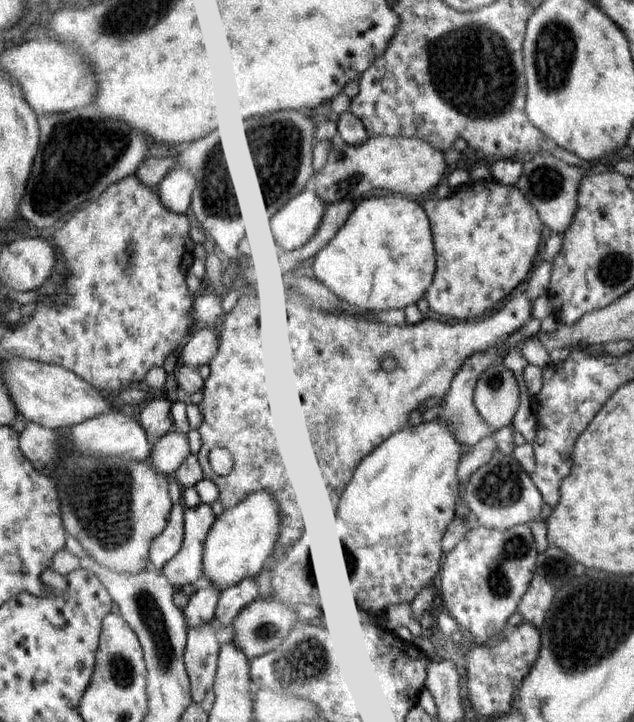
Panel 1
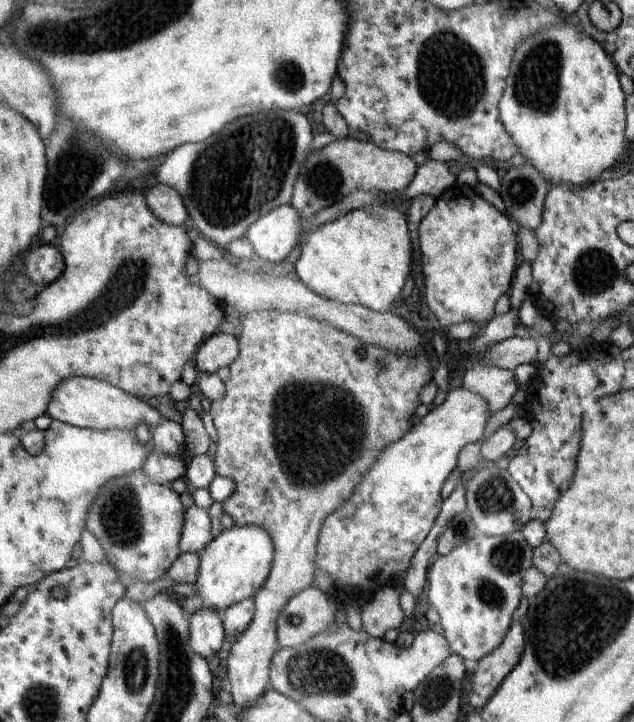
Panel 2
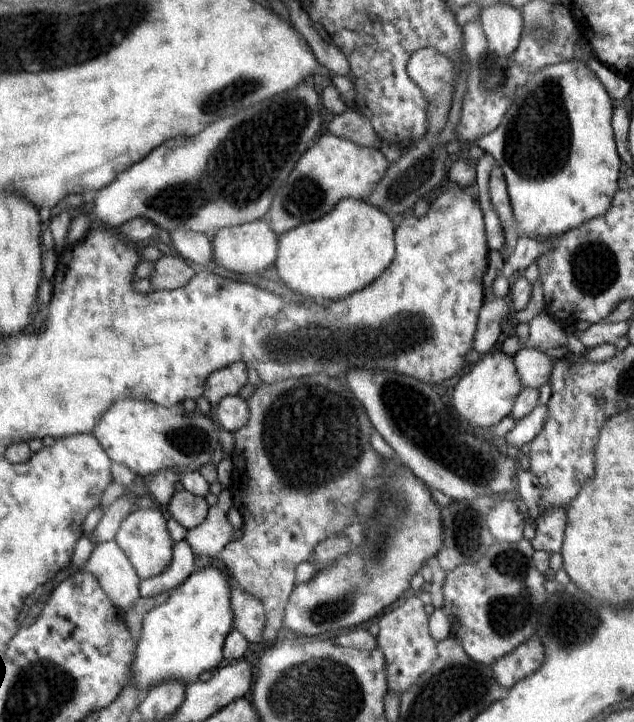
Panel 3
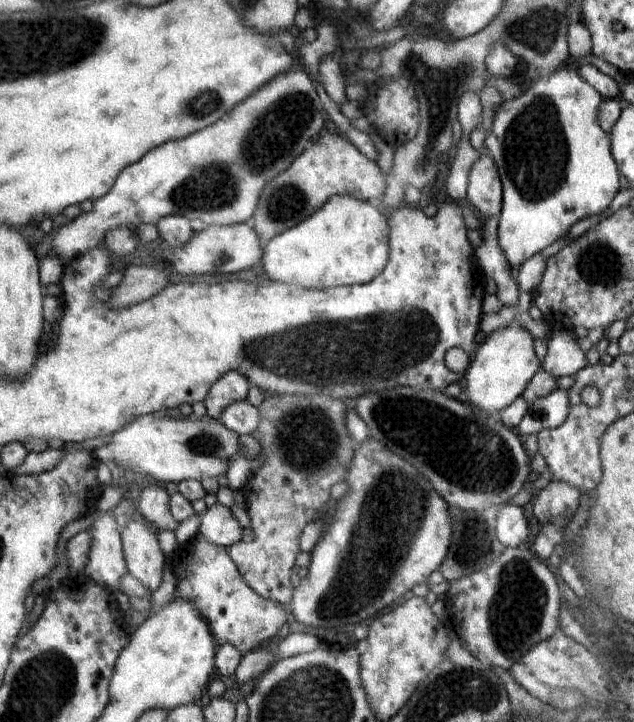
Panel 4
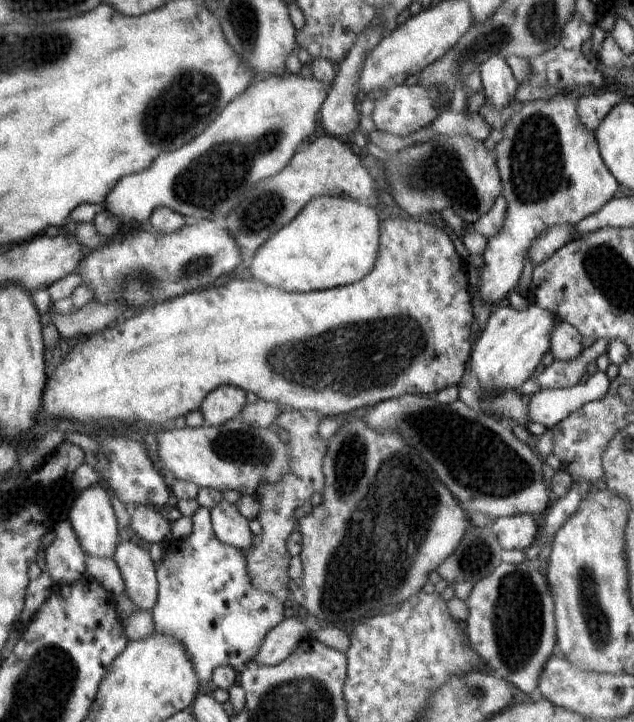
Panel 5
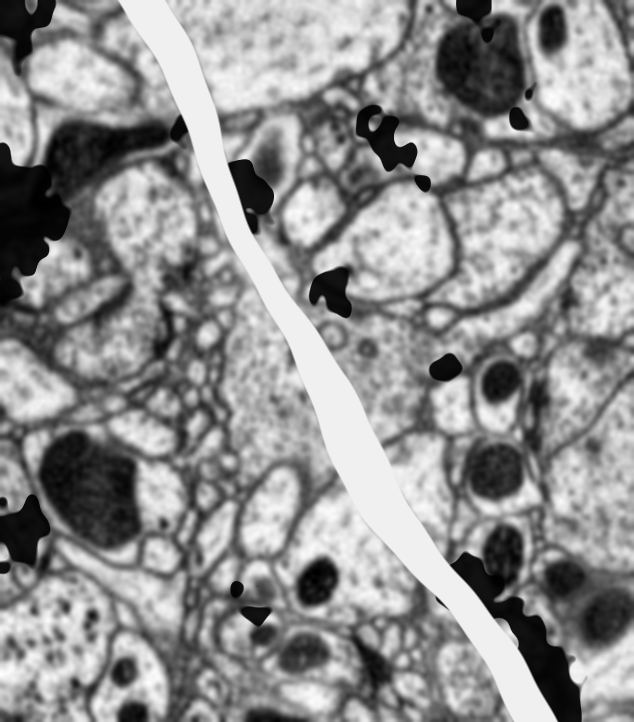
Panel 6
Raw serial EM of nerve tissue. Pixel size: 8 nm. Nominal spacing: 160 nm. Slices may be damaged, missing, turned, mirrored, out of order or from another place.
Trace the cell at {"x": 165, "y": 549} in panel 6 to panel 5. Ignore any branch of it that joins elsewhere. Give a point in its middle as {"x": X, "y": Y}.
{"x": 231, "y": 528}

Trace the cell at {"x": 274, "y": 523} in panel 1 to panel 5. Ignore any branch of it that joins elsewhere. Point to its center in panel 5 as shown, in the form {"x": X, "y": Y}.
{"x": 155, "y": 679}

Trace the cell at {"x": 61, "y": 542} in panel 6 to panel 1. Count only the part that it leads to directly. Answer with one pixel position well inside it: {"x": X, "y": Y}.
{"x": 146, "y": 600}

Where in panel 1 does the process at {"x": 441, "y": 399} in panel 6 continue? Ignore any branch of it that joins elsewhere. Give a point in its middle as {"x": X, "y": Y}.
{"x": 459, "y": 413}

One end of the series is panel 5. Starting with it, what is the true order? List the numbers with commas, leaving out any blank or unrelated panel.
5, 4, 3, 2, 1, 6

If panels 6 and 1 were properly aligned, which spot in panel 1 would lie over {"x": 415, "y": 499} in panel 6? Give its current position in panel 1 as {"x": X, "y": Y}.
{"x": 403, "y": 508}

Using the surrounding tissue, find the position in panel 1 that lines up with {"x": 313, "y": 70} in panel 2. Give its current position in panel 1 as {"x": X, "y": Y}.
{"x": 327, "y": 66}

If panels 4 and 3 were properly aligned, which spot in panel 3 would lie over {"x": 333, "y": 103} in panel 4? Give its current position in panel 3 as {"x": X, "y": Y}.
{"x": 333, "y": 103}

